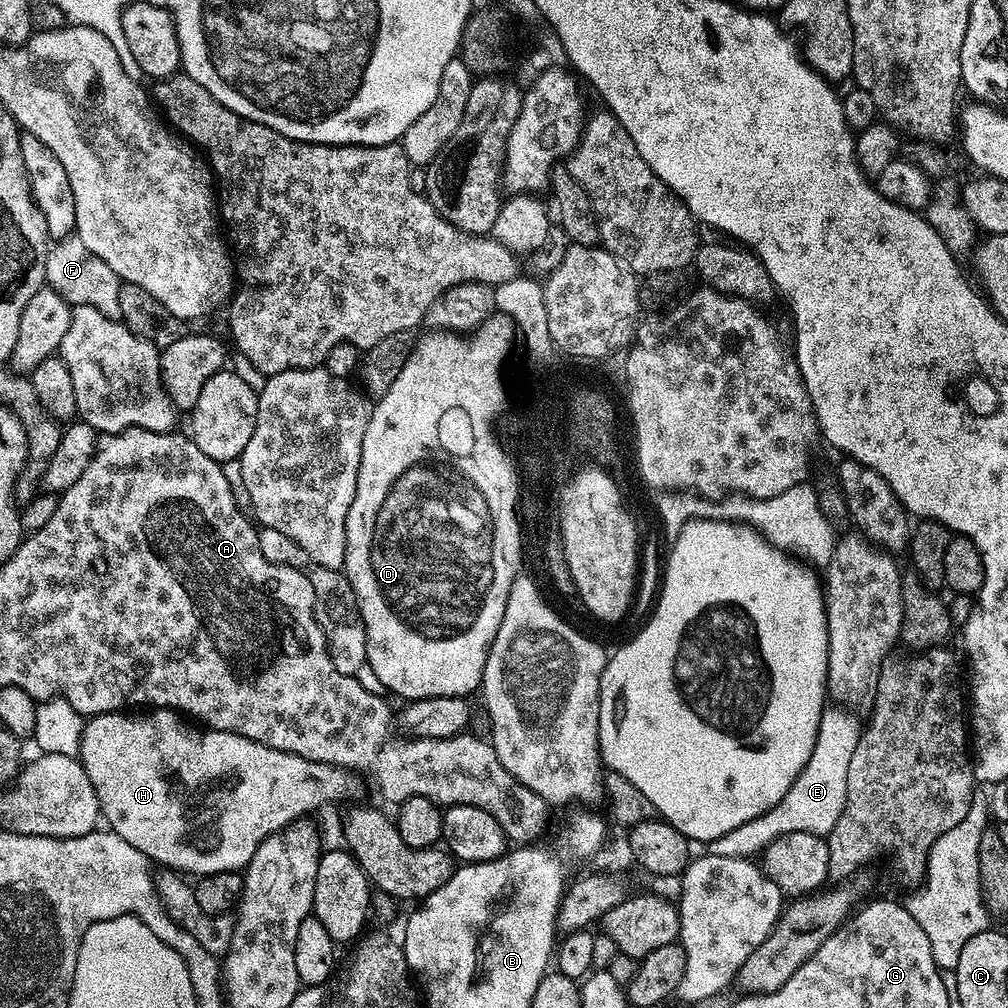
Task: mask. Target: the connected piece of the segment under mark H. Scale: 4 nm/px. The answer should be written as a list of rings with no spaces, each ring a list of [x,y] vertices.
[[[167,708],[144,710],[139,714],[133,714],[128,710],[104,712],[101,716],[91,717],[85,723],[84,734],[80,743],[78,759],[84,765],[86,774],[96,791],[103,823],[108,823],[105,825],[111,831],[117,832],[122,838],[126,838],[126,842],[130,842],[130,846],[134,846],[134,850],[138,850],[143,856],[147,856],[153,865],[165,864],[162,865],[165,869],[175,870],[181,874],[193,872],[193,877],[196,878],[209,876],[215,872],[243,870],[247,868],[250,858],[254,858],[254,850],[258,850],[258,846],[262,846],[262,842],[267,836],[281,832],[289,824],[294,824],[297,820],[315,813],[316,809],[321,808],[324,804],[340,802],[340,799],[352,788],[353,777],[343,768],[337,768],[333,764],[319,764],[289,752],[274,750],[270,746],[259,744],[250,738],[242,738],[233,732],[214,732],[201,730],[199,727],[196,727],[197,729],[187,728],[183,722],[185,723],[175,711]]]

